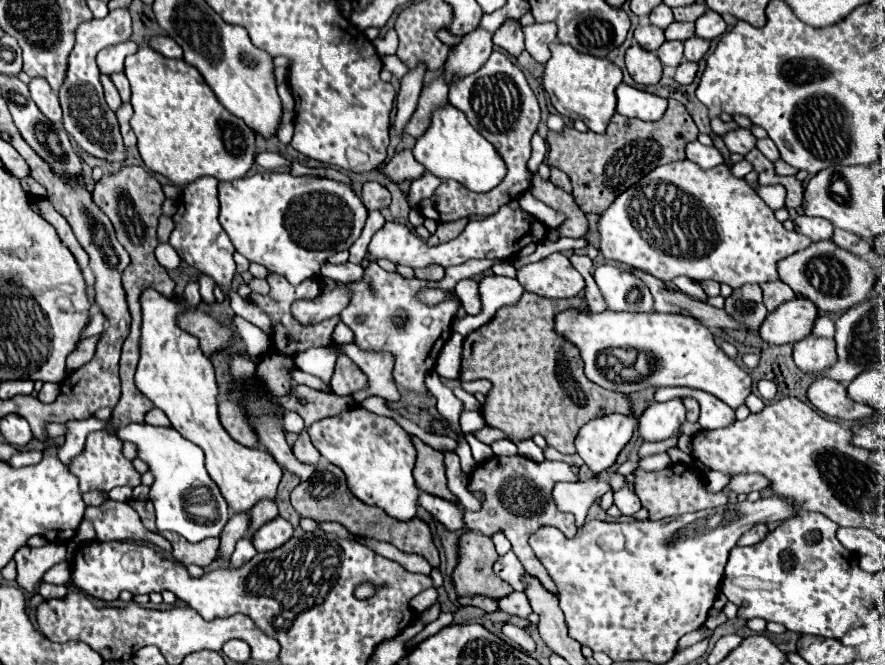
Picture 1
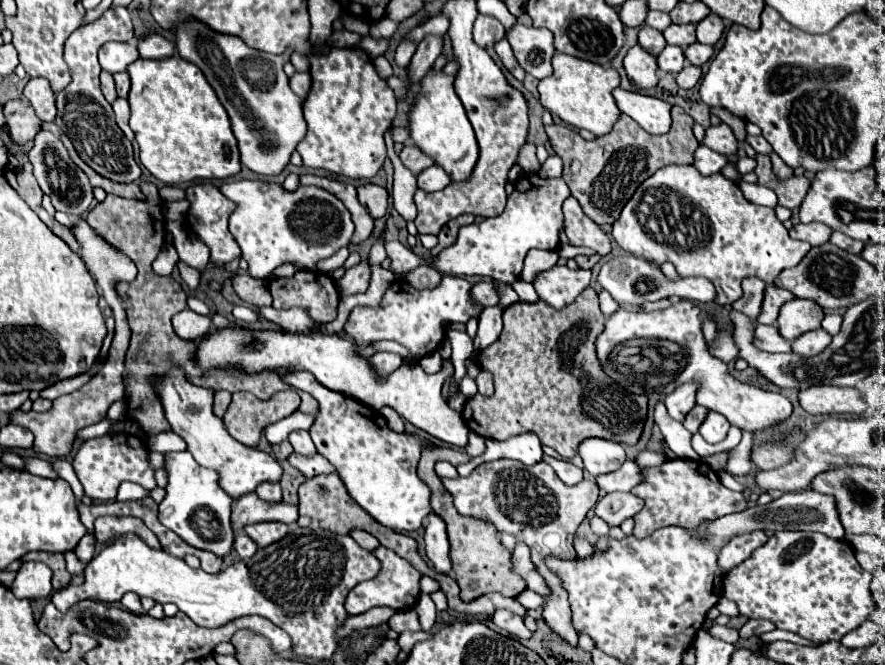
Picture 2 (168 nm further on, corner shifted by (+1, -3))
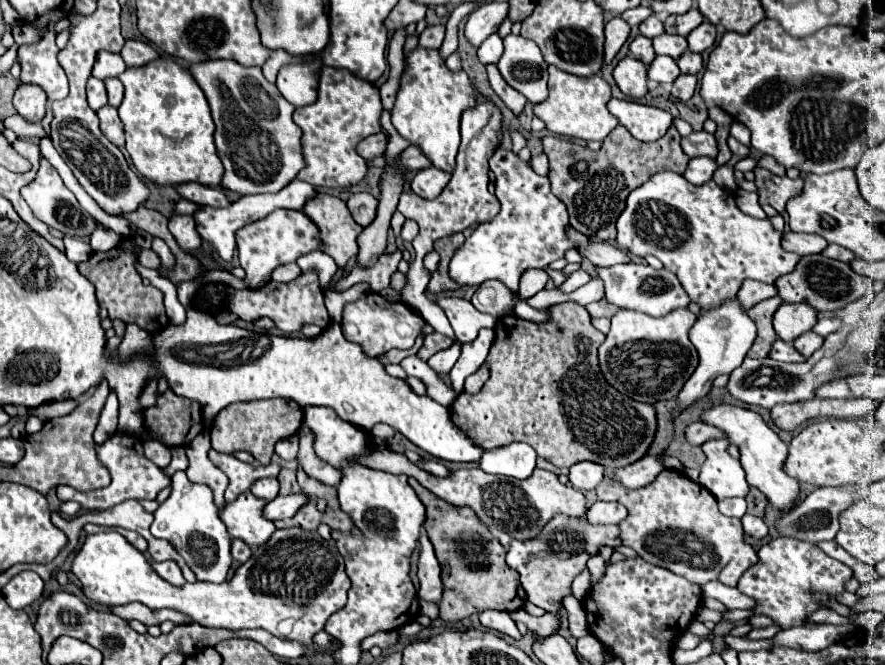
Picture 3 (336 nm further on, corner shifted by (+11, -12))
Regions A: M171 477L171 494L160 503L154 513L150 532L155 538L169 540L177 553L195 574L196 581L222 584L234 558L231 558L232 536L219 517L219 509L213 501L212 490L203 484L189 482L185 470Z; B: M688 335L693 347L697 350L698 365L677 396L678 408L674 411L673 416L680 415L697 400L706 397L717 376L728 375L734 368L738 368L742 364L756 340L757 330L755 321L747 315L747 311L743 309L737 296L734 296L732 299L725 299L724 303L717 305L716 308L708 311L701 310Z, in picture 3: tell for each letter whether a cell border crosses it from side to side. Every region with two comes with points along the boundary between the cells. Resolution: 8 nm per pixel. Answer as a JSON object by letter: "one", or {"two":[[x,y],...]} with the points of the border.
{"A":"one","B":"one"}

